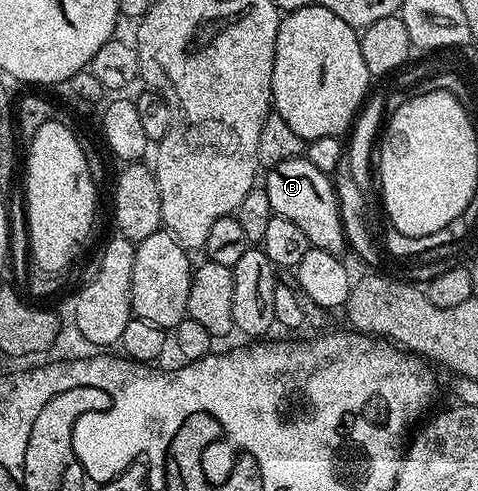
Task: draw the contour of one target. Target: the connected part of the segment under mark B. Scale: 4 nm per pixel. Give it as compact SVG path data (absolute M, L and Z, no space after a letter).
M306 157L285 160L266 171L265 189L269 196L272 215L293 220L316 250L342 255L345 250L342 214L339 211L335 183L328 175L317 172Z

